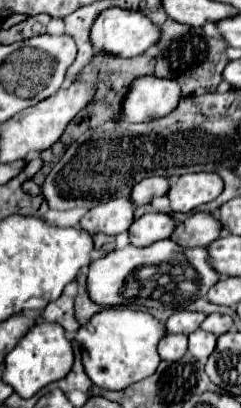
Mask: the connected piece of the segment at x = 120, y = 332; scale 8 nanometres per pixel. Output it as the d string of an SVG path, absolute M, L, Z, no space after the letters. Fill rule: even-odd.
M112 307L96 313L88 323L80 325L74 339L78 339L82 347L82 365L92 383L108 391L122 391L156 371L156 365L160 363L156 345L164 335L164 325L150 313Z

